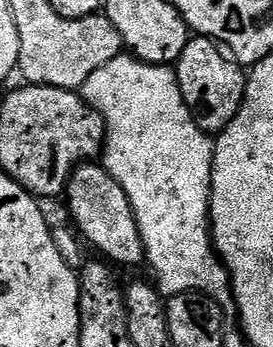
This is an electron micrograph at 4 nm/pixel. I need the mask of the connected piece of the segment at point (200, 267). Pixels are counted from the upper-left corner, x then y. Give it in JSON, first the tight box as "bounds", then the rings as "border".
{"bounds":[81,56,233,307],"border":[[[120,56],[109,60],[109,64],[105,64],[105,68],[97,68],[97,72],[93,72],[93,76],[89,76],[89,80],[85,80],[81,93],[85,101],[107,123],[107,140],[101,155],[101,162],[111,173],[113,180],[117,180],[117,184],[121,184],[121,188],[125,188],[125,196],[129,196],[129,204],[135,209],[137,228],[141,232],[141,240],[145,244],[147,253],[146,265],[155,269],[156,279],[154,278],[154,281],[157,283],[159,293],[163,295],[164,299],[178,294],[204,294],[207,298],[218,302],[220,306],[230,307],[233,302],[231,276],[227,273],[222,258],[216,254],[211,241],[211,219],[209,217],[211,213],[211,165],[215,159],[215,144],[212,135],[201,129],[193,120],[193,116],[181,96],[181,88],[174,69],[171,66],[154,66],[148,62],[141,62],[134,56]]]}

